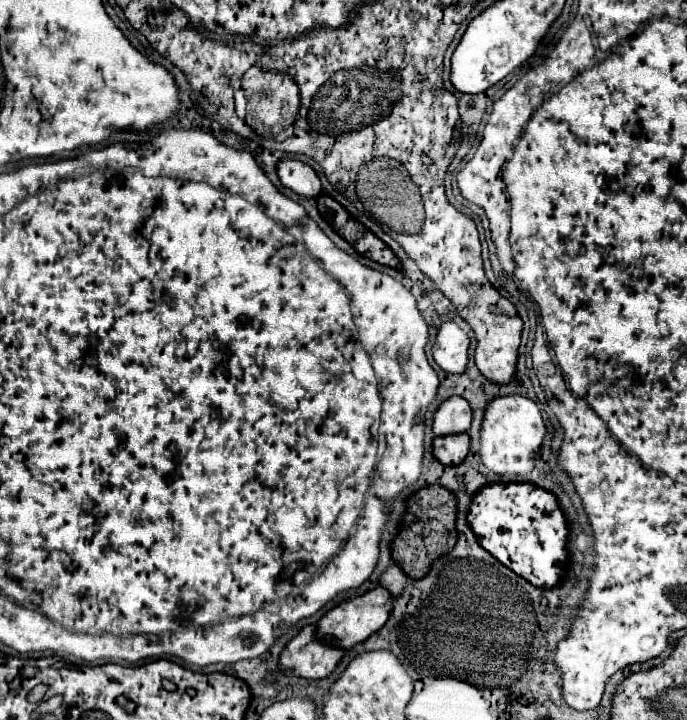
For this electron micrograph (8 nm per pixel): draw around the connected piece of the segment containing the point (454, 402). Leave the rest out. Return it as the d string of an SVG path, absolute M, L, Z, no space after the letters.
M453 396L445 400L433 418L433 432L435 436L447 436L447 434L461 434L471 428L473 410L469 402L461 396Z

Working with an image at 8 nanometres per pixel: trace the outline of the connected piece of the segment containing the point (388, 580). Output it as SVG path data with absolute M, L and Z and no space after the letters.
M391 564L391 566L385 570L385 574L381 576L381 580L379 580L379 584L381 584L383 588L387 588L393 598L397 598L397 596L403 592L403 588L405 588L407 582L409 582L409 576L407 576L397 564Z

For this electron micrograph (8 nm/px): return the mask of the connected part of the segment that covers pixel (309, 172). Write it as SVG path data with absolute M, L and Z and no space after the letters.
M299 160L279 162L277 174L285 188L293 190L295 194L299 194L303 198L319 198L319 194L323 192L321 180L317 178L315 170Z

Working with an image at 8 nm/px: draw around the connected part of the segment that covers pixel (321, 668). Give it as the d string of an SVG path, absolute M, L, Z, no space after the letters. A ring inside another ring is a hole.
M305 626L287 644L281 654L281 670L285 674L303 678L327 678L337 668L345 656L345 650L319 642L315 632L315 626Z

